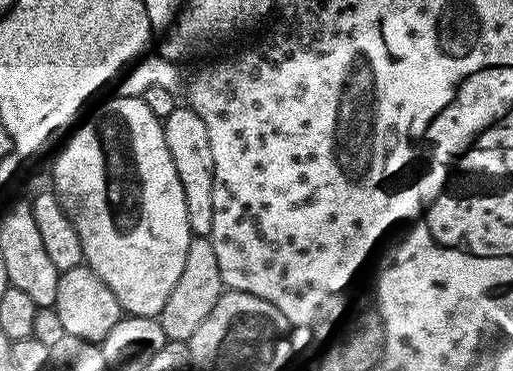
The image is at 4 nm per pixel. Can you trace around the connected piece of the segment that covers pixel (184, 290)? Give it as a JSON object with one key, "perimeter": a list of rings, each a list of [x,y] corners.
{"perimeter":[[[198,235],[195,236],[192,247],[191,266],[188,267],[187,278],[176,291],[176,299],[172,299],[172,305],[168,307],[164,324],[171,342],[189,346],[200,335],[204,329],[204,323],[216,315],[216,307],[231,292],[232,286],[228,279],[228,266],[224,263],[224,251],[220,251],[220,243],[217,236]]]}

